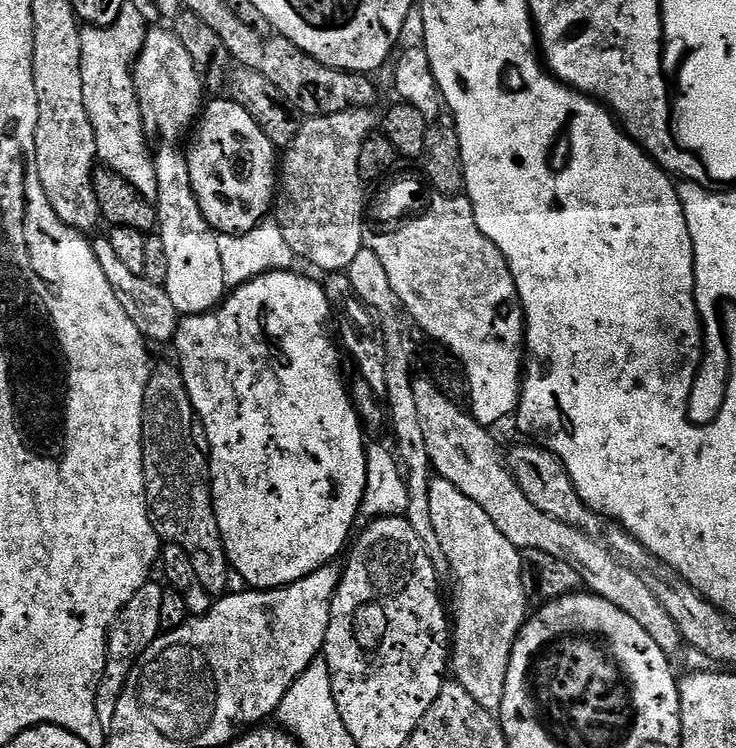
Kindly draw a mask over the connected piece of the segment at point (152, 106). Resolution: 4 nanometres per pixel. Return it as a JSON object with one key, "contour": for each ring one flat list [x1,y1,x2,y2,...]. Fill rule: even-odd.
{"contour":[[167,27,156,28,147,33,145,42,135,59,133,82,136,86,137,102,141,118,149,133,157,132,161,141,179,141,180,128,191,129,197,123,206,100,205,81,195,69,194,60,186,47]]}

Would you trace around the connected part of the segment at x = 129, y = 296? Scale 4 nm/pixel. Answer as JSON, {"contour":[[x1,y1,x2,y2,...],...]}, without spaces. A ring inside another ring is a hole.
{"contour":[[101,234,97,240,91,241,94,254,102,266,102,274,106,274,106,282,110,282,110,290,114,290,114,298,126,310,126,318,138,326,138,330,144,336,145,341,153,345,164,344,175,341,176,327,181,322,181,313,177,312,174,302,170,302,170,294,159,283,148,280,147,275,139,276,134,274,134,270,129,268,118,259,118,254,114,251,114,246,110,246,107,235],[153,340,153,341,152,341]]}

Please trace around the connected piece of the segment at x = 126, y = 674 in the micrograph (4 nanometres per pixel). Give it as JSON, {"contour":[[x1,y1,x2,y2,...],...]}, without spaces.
{"contour":[[149,582,126,602,126,606,116,615,116,620,108,632,108,665,104,671,102,682,96,691,96,709,98,710,98,722,102,722,105,730,112,727,114,722,114,710,118,710,118,698,130,678,132,668,140,660,140,656,161,635,161,613,165,589,159,588,155,582]]}

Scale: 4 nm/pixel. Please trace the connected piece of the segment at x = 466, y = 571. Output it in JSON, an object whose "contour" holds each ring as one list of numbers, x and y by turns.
{"contour":[[433,477,430,484,430,518,438,536,442,552,446,554,450,573,456,578,456,602,452,626,450,670,455,681,463,686,480,706,490,713,500,709,505,694,506,673,514,642,520,636,530,612,530,601,522,586,521,549,518,549,494,525,482,506,462,494,456,486,440,477]]}

